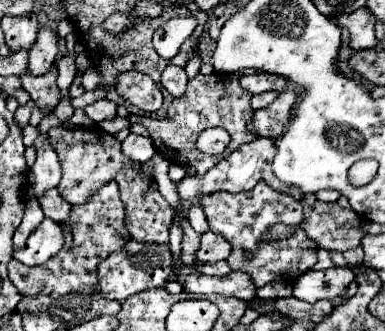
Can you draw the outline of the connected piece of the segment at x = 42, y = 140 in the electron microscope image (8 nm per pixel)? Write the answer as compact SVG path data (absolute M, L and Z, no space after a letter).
M40 134L34 142L34 148L36 148L36 162L34 166L30 168L30 174L28 174L28 184L30 184L30 192L40 198L44 196L46 190L50 188L56 188L58 182L60 182L60 162L58 162L58 156L56 152L52 150L52 146L48 144L48 136L46 134Z

